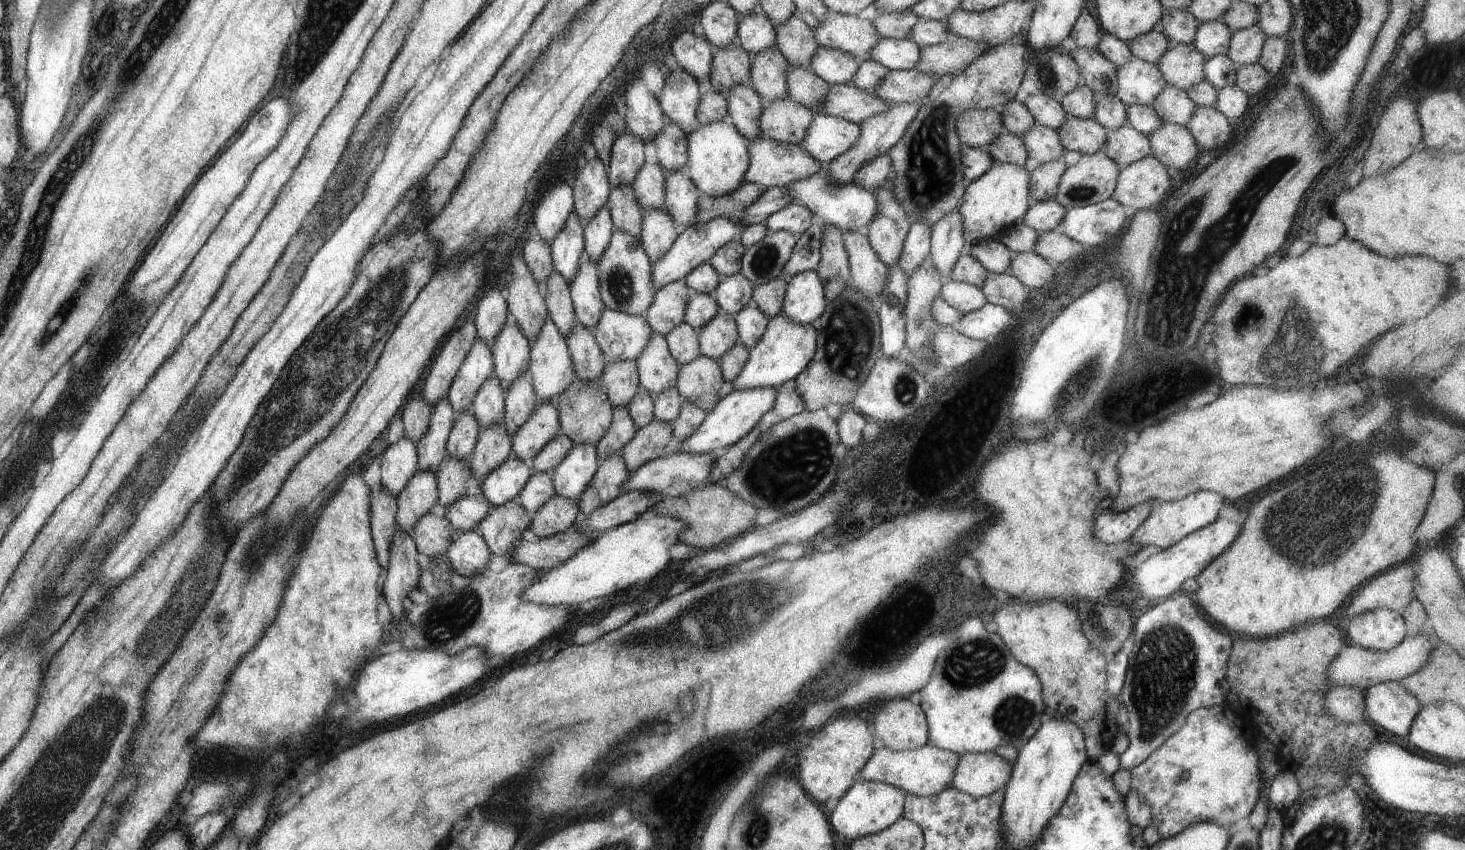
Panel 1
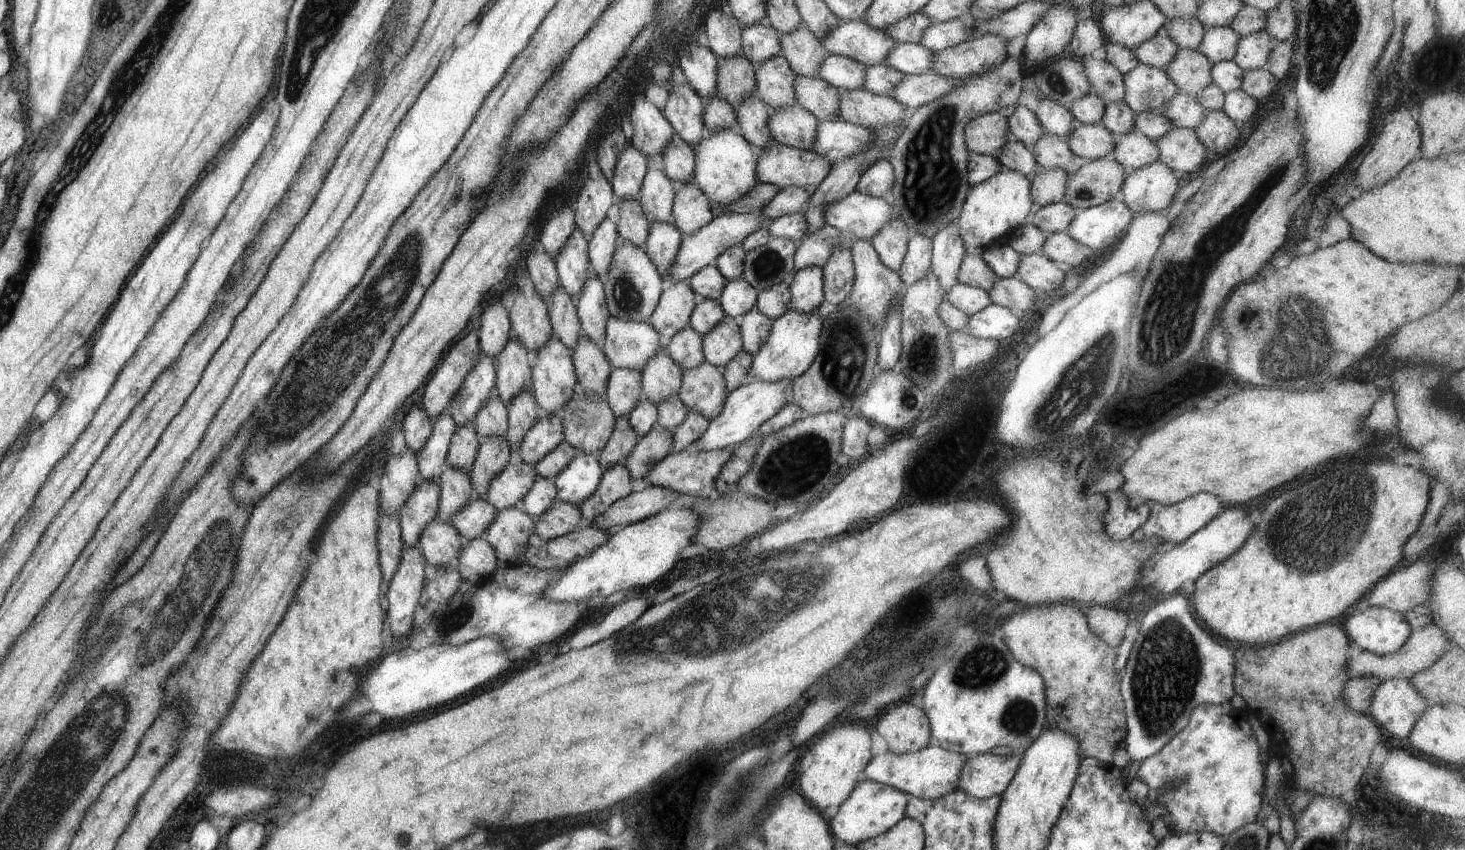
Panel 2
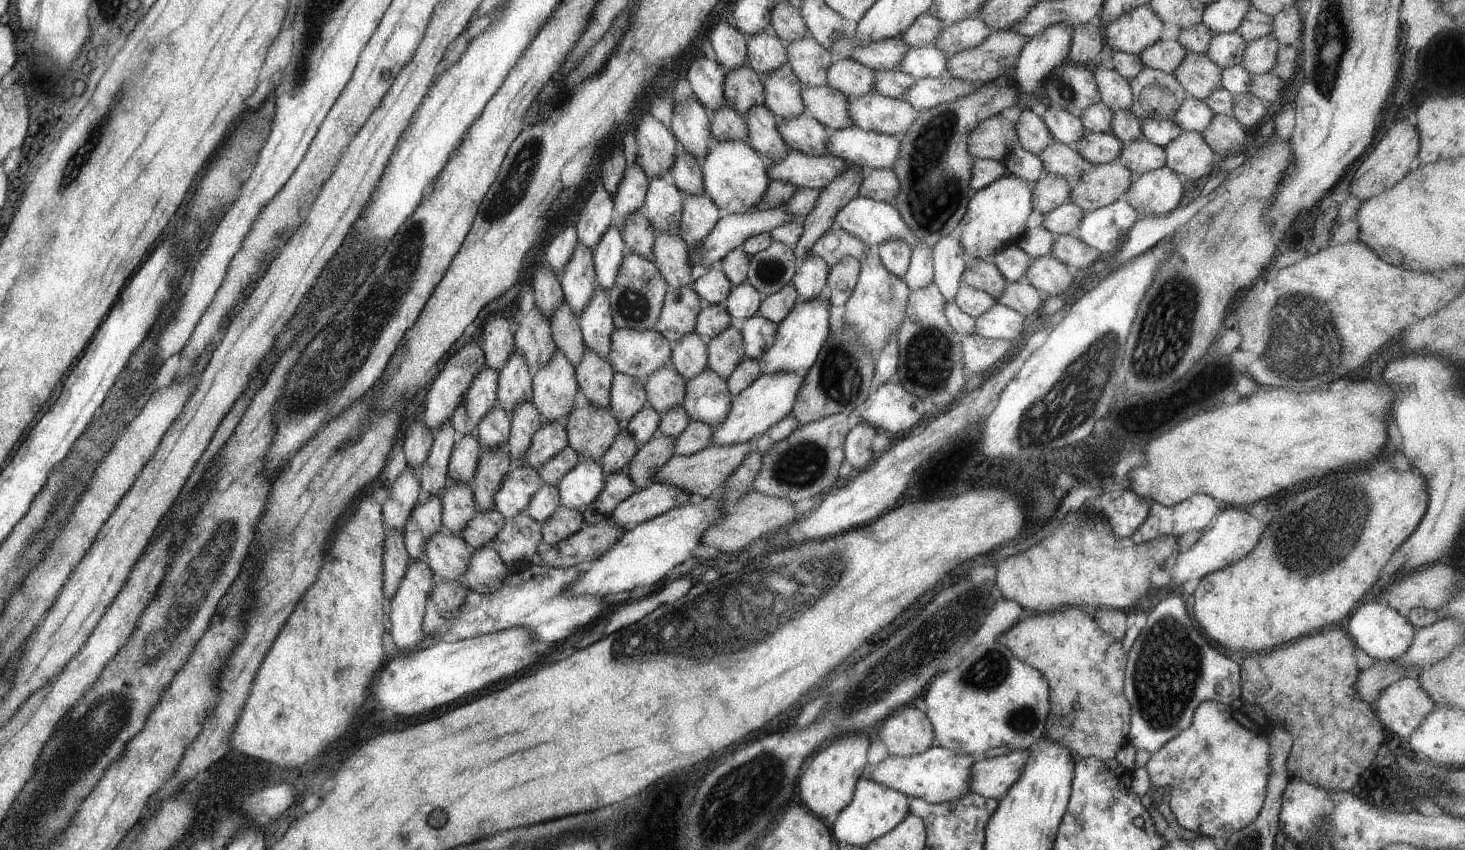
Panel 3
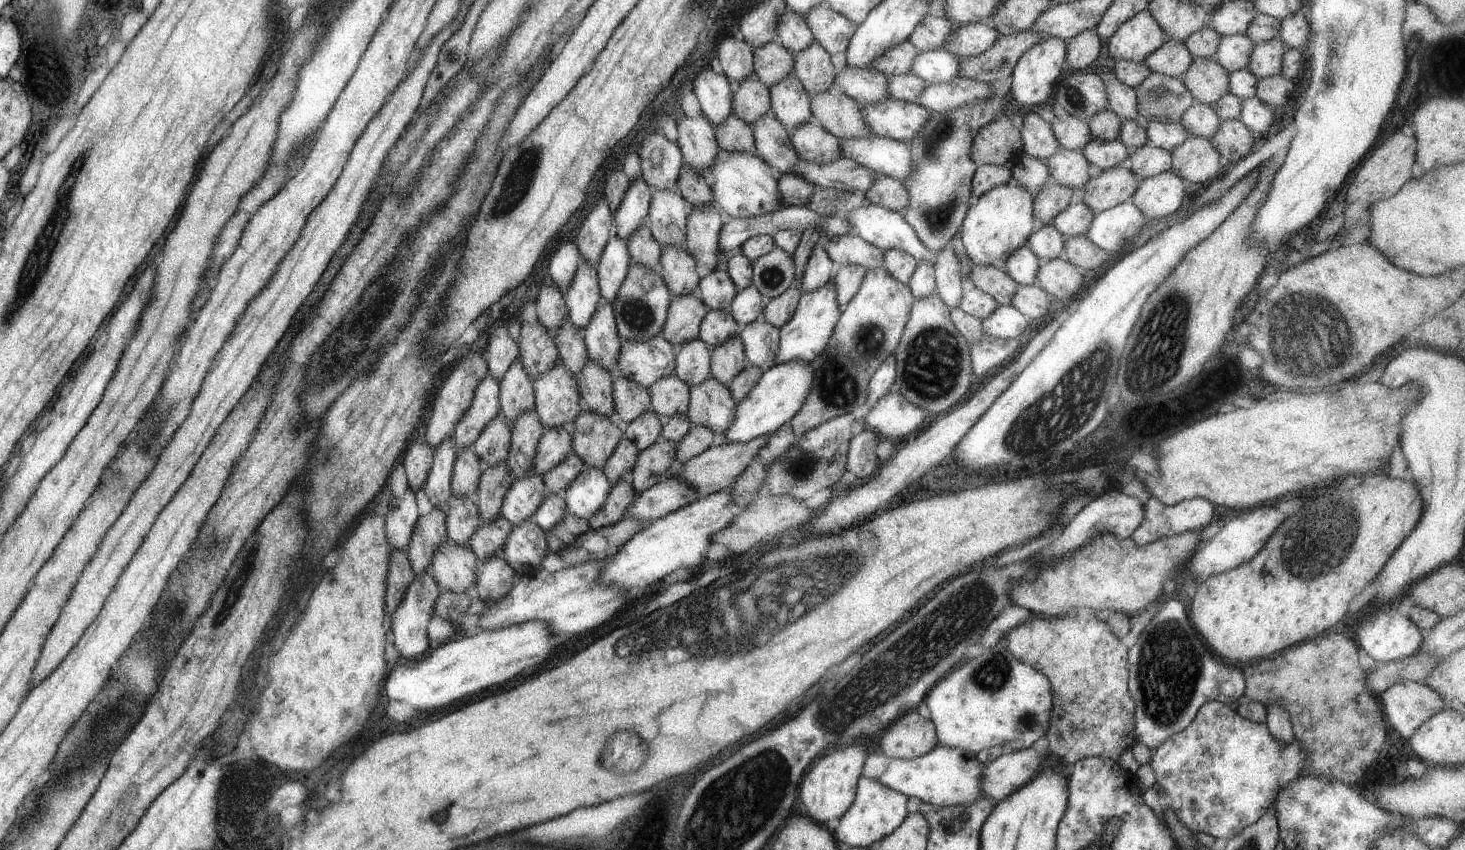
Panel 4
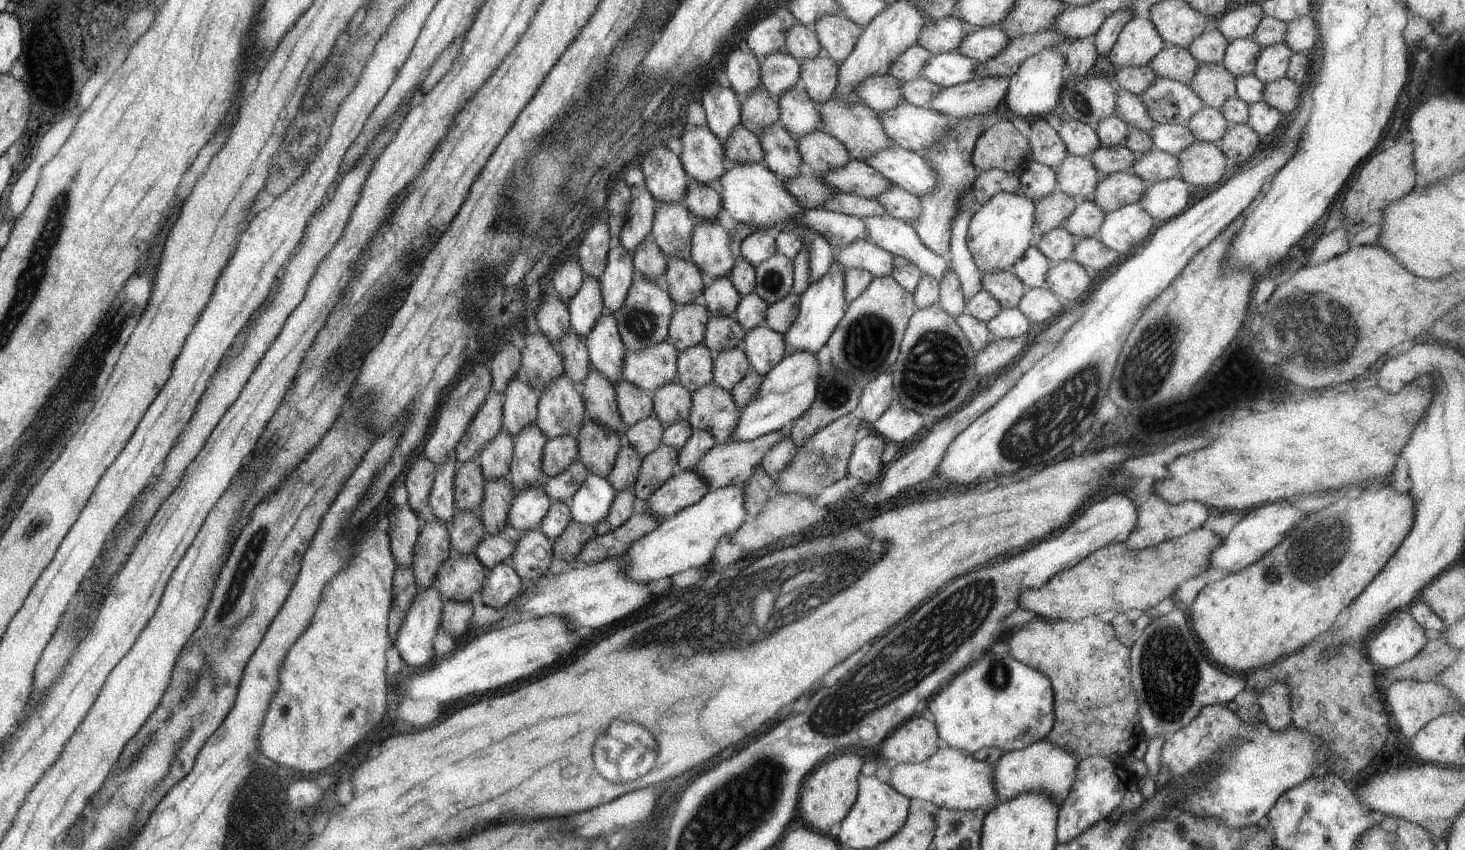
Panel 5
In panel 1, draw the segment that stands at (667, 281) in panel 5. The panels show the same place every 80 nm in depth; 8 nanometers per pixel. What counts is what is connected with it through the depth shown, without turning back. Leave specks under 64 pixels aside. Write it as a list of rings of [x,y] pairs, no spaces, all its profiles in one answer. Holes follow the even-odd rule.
[[[644,209],[641,245],[646,254],[655,263],[661,259],[672,247],[679,237],[674,229],[674,223],[665,210]]]

